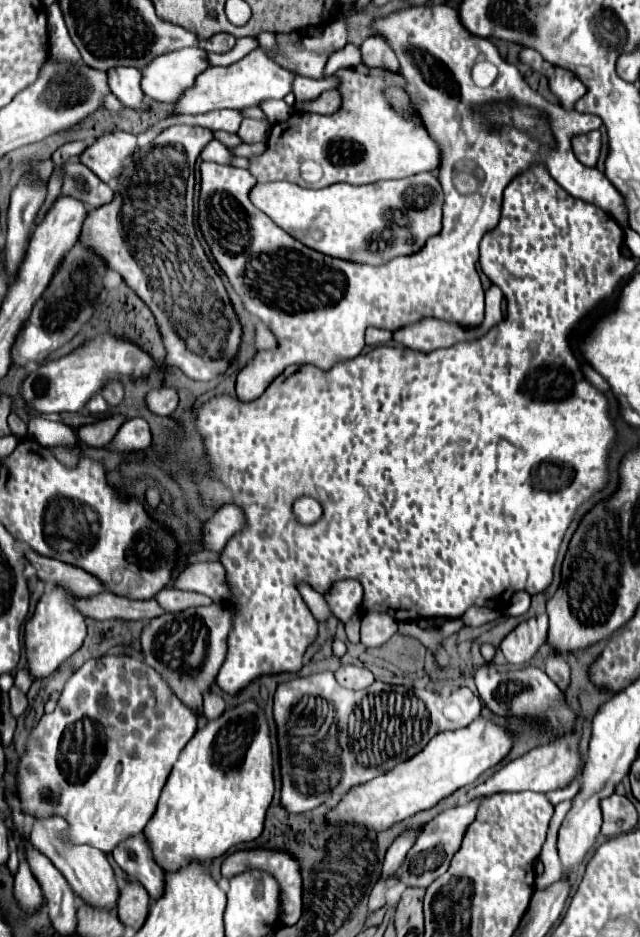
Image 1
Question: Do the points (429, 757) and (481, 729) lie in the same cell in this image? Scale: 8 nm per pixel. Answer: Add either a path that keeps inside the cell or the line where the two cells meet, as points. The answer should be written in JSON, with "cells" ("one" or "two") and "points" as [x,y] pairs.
{"cells":"one","points":[[457,754]]}

